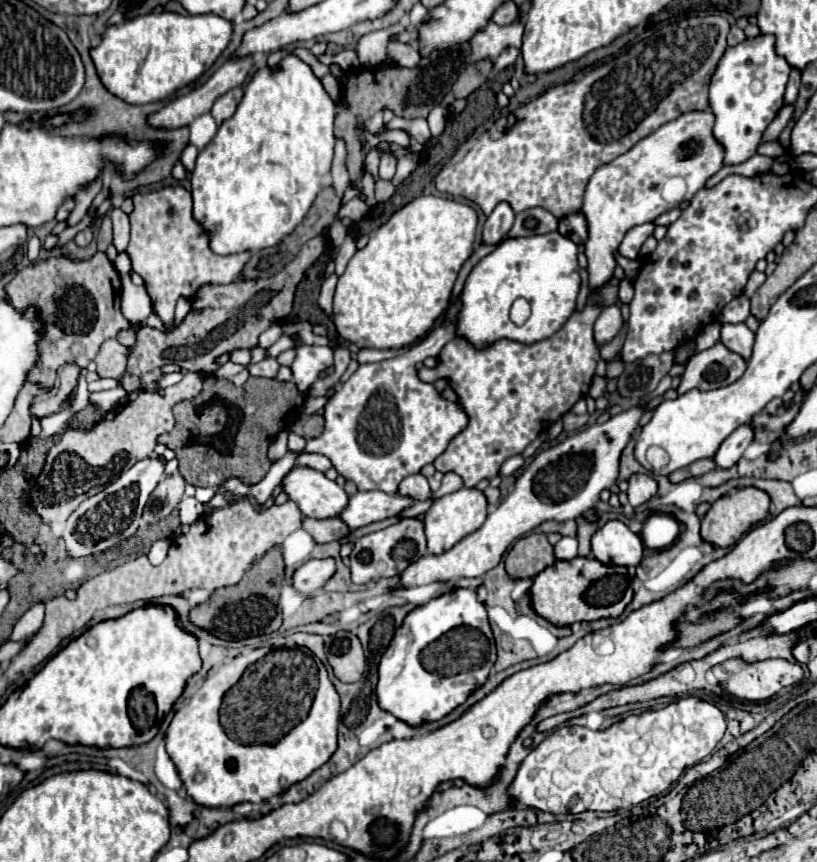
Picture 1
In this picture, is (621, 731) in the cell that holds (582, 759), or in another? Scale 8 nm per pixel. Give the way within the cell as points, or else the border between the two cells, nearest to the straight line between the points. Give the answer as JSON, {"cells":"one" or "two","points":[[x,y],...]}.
{"cells":"one","points":[[595,748],[602,745]]}

